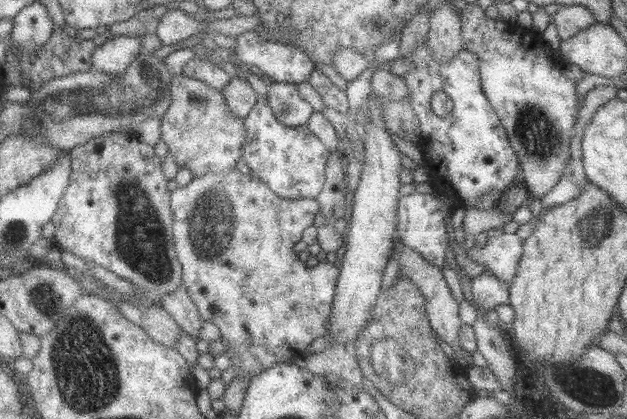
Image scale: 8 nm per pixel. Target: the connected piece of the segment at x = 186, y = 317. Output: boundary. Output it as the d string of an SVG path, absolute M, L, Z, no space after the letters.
M185 283L176 292L164 295L162 306L174 315L174 319L190 335L198 340L202 339L200 333L202 333L205 319L194 296L190 294L190 288Z

